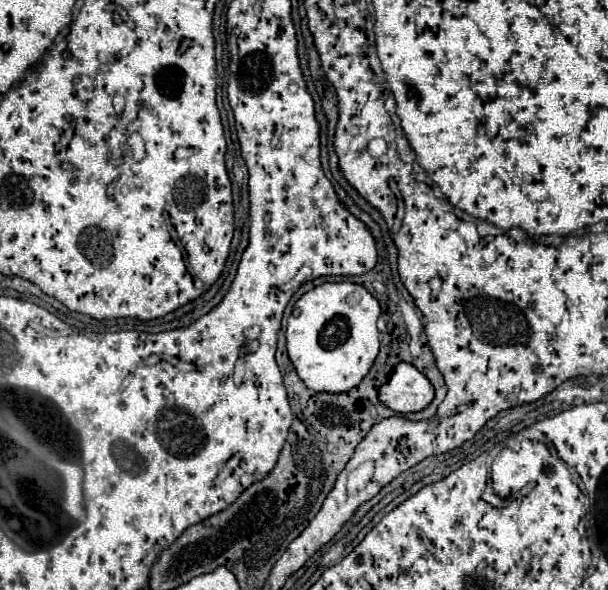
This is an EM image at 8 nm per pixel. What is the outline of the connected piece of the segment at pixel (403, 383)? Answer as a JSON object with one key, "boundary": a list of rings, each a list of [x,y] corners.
{"boundary":[[[398,363],[390,381],[378,391],[380,403],[396,413],[416,413],[434,399],[432,383],[410,363]]]}

